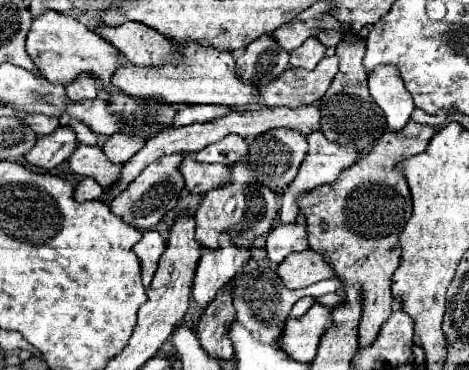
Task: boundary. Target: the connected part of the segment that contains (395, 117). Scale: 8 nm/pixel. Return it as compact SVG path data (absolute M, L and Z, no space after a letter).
M380 66L368 74L370 96L376 104L384 110L388 126L392 130L400 130L414 110L414 102L410 92L404 88L398 68L394 66Z

